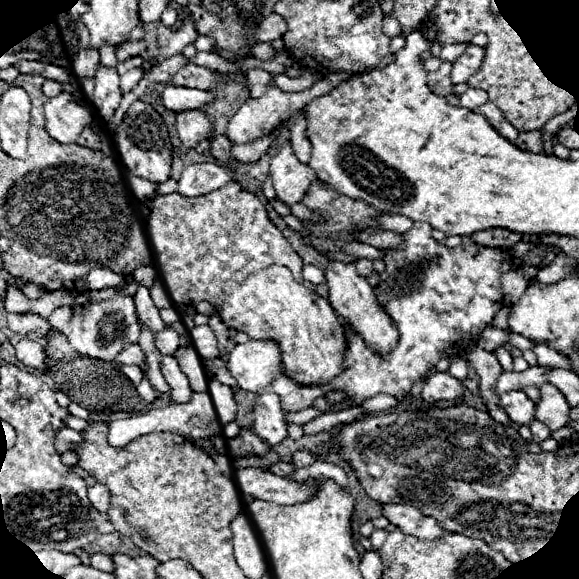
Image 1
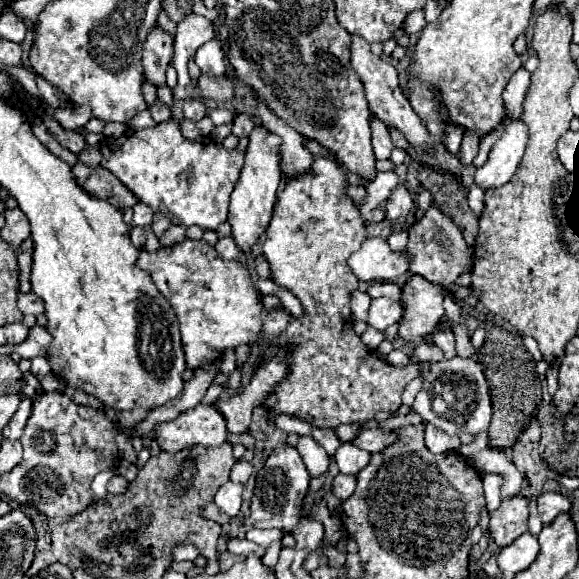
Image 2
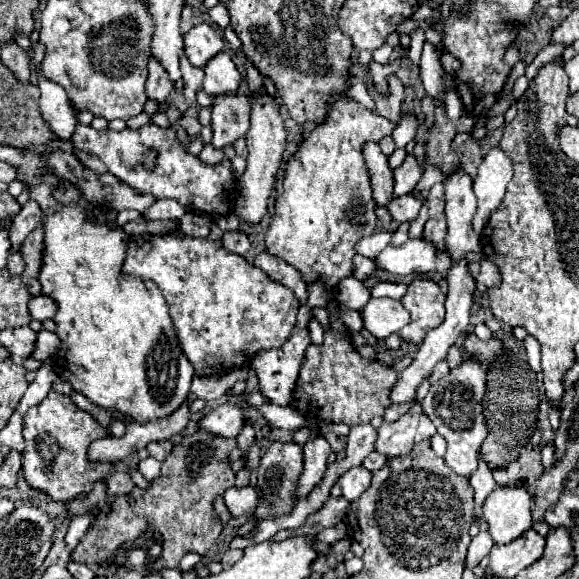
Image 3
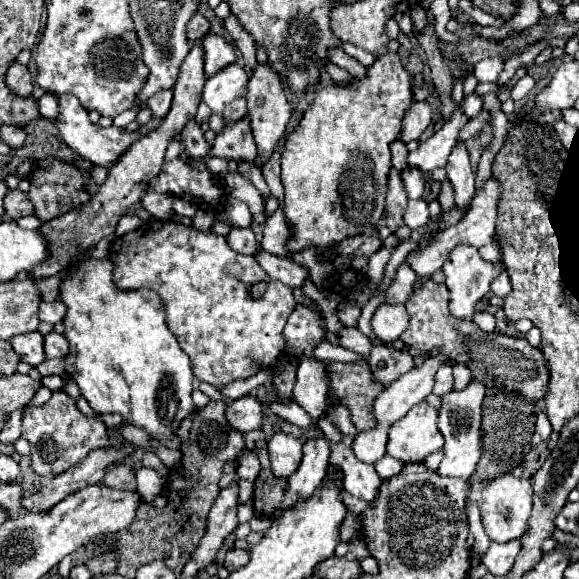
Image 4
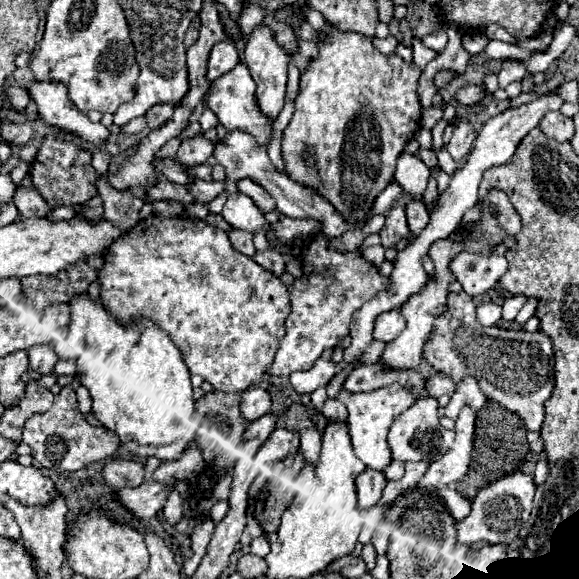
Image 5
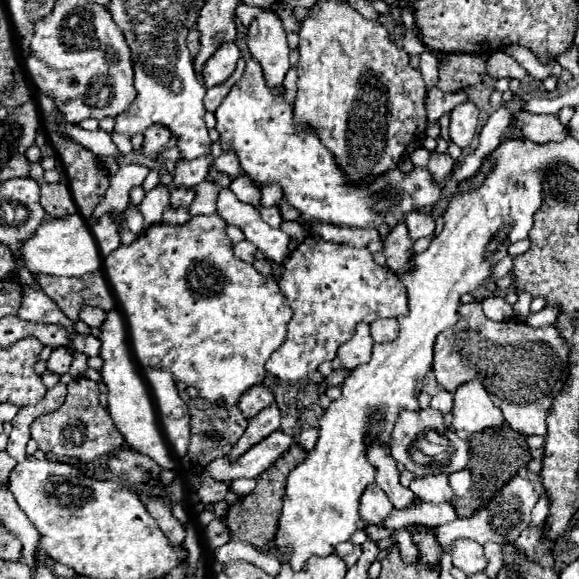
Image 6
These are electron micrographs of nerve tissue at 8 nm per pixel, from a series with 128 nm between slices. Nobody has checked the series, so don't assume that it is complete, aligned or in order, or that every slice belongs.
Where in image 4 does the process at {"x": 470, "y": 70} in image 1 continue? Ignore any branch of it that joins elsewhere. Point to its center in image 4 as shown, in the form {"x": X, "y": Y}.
{"x": 31, "y": 348}

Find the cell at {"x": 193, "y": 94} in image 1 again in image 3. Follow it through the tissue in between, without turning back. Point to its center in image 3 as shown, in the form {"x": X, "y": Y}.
{"x": 241, "y": 501}

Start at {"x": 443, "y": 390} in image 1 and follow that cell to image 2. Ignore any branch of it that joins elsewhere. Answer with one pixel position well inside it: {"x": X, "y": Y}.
{"x": 244, "y": 124}

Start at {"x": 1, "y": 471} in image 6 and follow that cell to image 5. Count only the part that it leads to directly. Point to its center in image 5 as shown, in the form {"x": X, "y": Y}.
{"x": 43, "y": 531}

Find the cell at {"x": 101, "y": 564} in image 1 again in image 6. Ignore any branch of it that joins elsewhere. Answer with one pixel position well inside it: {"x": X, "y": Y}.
{"x": 481, "y": 225}

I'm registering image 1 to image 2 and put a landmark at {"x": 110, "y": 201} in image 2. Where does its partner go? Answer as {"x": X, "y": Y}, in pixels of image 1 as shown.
{"x": 476, "y": 232}

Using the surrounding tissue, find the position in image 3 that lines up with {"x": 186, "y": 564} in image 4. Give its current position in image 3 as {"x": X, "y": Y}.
{"x": 186, "y": 564}

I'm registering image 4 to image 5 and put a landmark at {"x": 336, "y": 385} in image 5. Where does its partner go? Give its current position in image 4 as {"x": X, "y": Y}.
{"x": 340, "y": 387}

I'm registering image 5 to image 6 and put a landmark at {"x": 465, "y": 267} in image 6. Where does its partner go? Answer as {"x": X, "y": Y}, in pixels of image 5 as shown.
{"x": 466, "y": 263}

